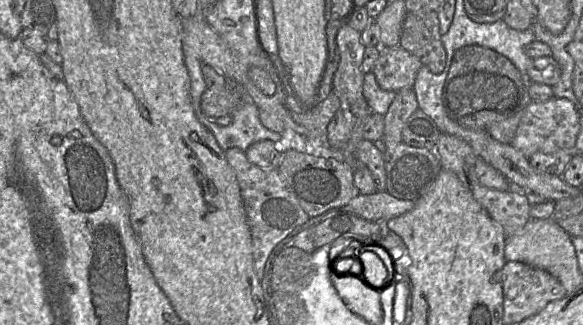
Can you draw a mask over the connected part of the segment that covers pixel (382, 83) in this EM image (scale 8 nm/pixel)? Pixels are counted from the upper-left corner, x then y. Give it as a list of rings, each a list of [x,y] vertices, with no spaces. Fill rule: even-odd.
[[[397,45],[381,48],[372,72],[381,89],[399,92],[403,88],[414,86],[422,65],[416,56]]]

